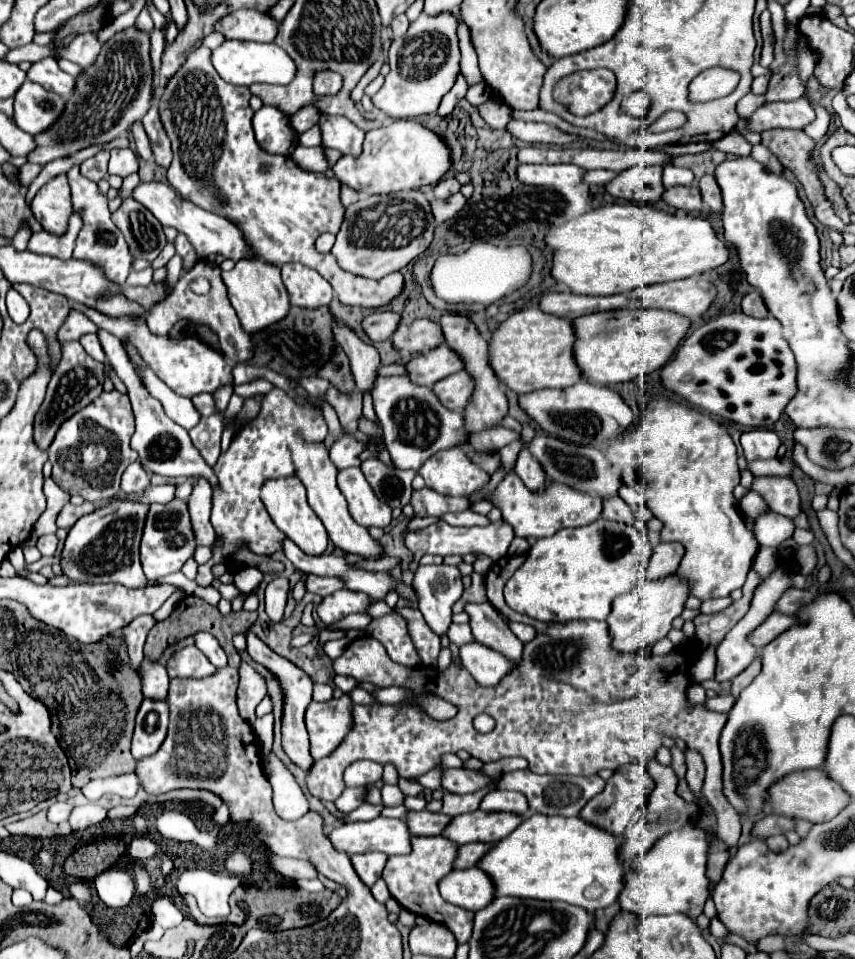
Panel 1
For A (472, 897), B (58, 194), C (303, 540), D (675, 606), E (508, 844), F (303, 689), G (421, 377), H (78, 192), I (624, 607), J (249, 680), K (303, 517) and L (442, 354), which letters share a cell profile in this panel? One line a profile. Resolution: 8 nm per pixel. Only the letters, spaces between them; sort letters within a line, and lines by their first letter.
A
B
C K
D I
E
F
G L
H
J

